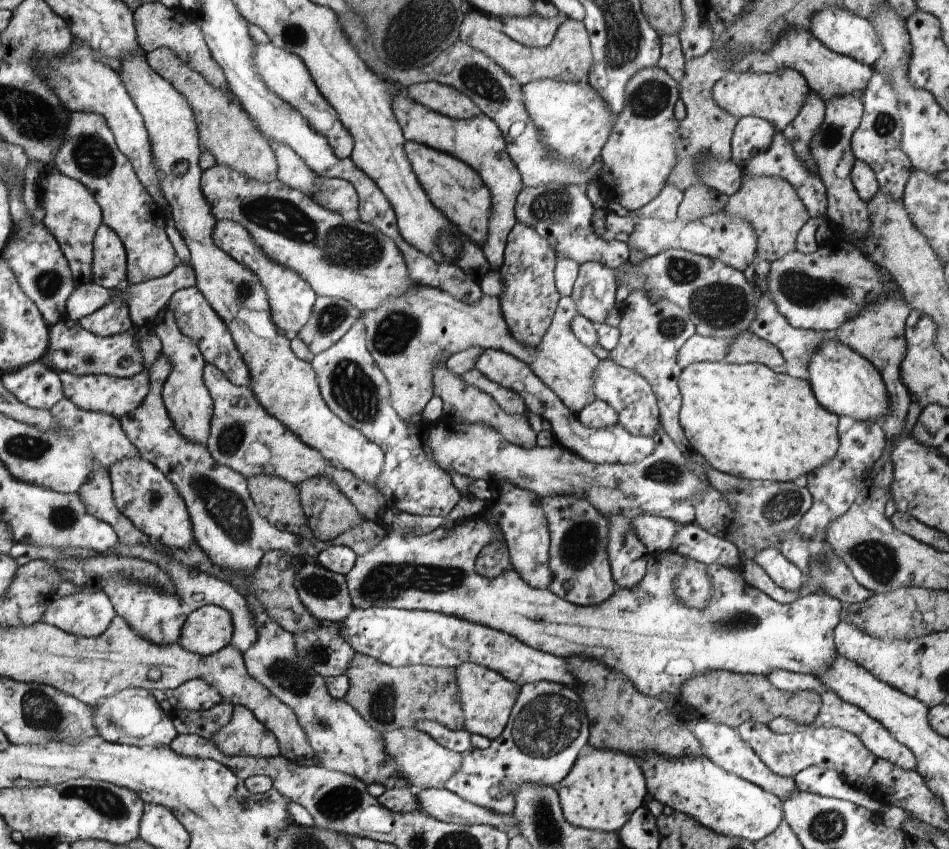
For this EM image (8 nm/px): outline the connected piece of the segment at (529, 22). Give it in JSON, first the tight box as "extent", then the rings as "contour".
{"extent":[502,13,565,48],"contour":[[[536,13],[524,18],[503,18],[502,32],[526,47],[546,48],[552,44],[565,20],[560,14],[554,18],[542,18]]]}

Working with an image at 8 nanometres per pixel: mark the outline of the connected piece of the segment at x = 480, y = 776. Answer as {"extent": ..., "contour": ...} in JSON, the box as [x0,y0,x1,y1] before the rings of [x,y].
{"extent":[444,681,589,815],"contour":[[[546,681],[524,684],[504,734],[486,749],[472,747],[461,752],[460,770],[444,787],[467,802],[508,815],[515,811],[515,800],[524,784],[544,784],[558,793],[588,742],[589,719],[572,687]]]}

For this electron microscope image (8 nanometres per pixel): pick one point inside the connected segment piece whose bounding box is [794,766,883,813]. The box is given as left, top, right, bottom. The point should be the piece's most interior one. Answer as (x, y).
(823, 781)

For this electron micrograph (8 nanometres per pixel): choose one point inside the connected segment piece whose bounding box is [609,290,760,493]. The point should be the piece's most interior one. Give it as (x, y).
(652, 333)

